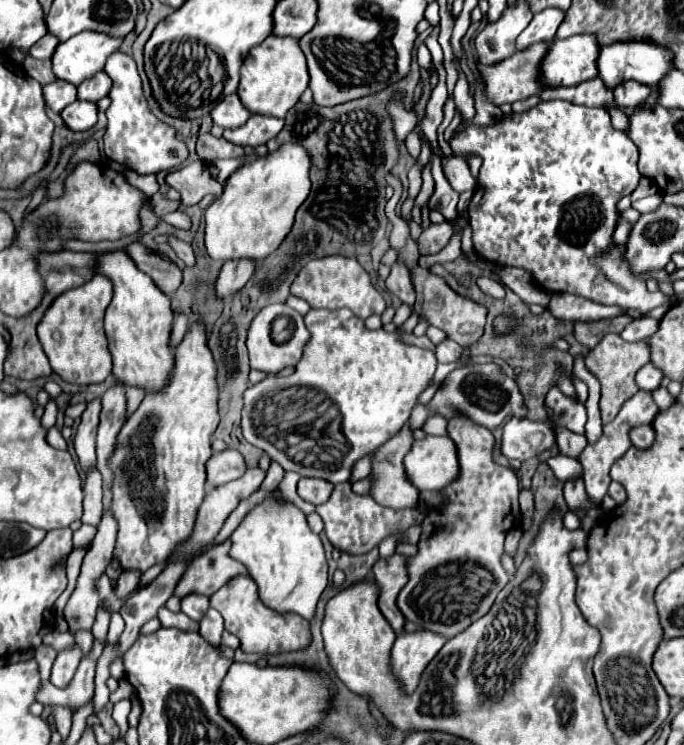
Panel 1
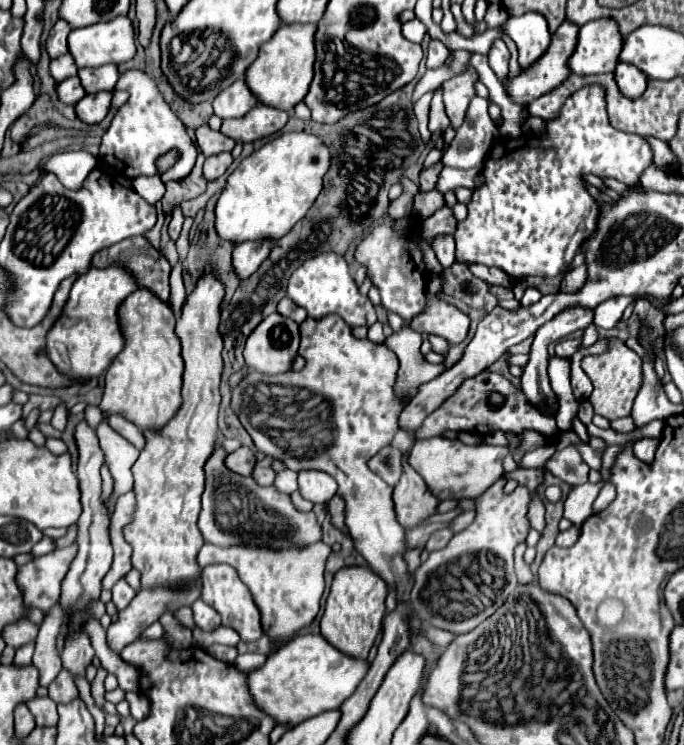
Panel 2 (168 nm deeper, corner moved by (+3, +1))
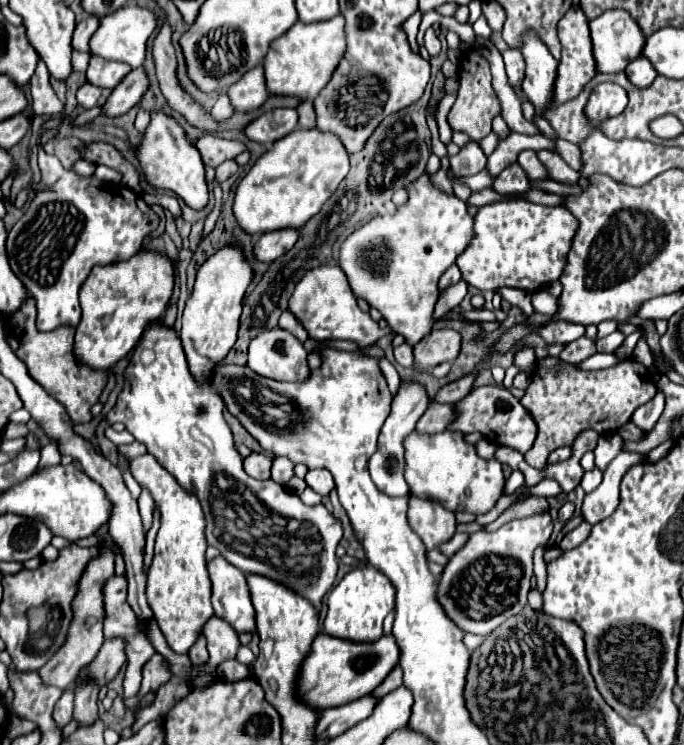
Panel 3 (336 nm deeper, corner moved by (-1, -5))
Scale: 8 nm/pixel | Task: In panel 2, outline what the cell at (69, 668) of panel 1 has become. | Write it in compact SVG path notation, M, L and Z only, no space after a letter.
M62 670L56 680L48 686L48 696L56 702L56 704L66 704L72 702L78 696L78 688L70 676L68 670Z

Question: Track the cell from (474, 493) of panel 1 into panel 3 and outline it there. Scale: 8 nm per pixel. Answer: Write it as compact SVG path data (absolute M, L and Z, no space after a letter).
M536 512L522 520L512 520L494 532L478 530L470 534L468 542L448 560L444 572L436 584L436 600L446 612L446 616L462 630L470 634L486 636L494 628L498 628L504 620L518 614L526 606L526 594L530 590L532 578L532 554L540 544L546 544L552 534L552 518L548 512Z

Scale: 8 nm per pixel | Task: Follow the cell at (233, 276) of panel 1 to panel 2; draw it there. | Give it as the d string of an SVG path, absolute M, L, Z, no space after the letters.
M242 242L242 246L234 248L232 264L240 278L248 278L258 270L258 266L268 258L274 242Z

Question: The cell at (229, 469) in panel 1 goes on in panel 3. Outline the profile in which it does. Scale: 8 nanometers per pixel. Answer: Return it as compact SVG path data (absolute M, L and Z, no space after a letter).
M252 452L250 456L244 458L244 470L258 480L266 480L270 478L270 466L272 466L272 458L264 456L264 454L256 454Z

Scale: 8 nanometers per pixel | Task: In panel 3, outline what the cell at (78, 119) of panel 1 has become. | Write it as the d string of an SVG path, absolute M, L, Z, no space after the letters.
M142 68L132 70L108 96L108 100L102 106L102 114L104 116L122 116L126 114L132 106L136 106L142 98L142 94L148 88L148 78L144 74Z

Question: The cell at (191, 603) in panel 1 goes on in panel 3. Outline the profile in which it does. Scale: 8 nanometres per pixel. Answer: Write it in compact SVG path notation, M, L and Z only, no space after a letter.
M212 616L204 624L204 630L202 632L204 632L206 640L208 640L208 652L210 652L208 666L218 668L224 660L230 660L230 658L236 656L236 650L240 646L238 634L222 618Z

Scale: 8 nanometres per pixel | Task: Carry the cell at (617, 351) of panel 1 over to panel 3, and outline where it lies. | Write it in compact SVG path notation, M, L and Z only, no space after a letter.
M558 358L542 360L542 368L534 372L532 384L520 400L538 424L538 438L524 454L526 462L534 468L544 468L548 454L560 446L570 446L582 430L592 428L600 434L616 432L632 418L638 406L646 404L656 394L654 382L646 374L646 368L634 358L626 358L606 370L578 372L578 368L570 368L570 364L566 364L566 372L550 372L550 368L558 368L558 364L562 364Z

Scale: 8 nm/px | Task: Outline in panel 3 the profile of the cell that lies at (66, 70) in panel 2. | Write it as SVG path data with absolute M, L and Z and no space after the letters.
M74 52L72 54L72 72L84 72L88 68L88 60L90 60L90 54Z

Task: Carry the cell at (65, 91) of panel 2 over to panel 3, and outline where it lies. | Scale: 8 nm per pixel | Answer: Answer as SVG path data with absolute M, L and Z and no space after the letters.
M82 84L76 92L76 100L78 100L78 106L82 108L94 108L94 106L102 106L106 102L106 96L110 96L110 90L108 88L96 88L92 84Z

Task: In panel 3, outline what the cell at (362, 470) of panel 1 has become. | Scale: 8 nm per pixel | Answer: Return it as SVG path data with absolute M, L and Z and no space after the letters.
M430 402L428 412L418 420L416 432L418 432L418 434L444 432L444 430L446 430L446 424L448 424L448 420L450 420L450 410L452 410L452 406L442 406L442 404Z

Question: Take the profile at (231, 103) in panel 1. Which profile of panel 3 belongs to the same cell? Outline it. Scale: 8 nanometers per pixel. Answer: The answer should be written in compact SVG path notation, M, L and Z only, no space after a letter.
M256 66L254 70L246 72L246 76L242 76L238 84L230 86L226 94L230 98L234 112L250 114L250 112L260 110L264 102L268 100L268 90L264 84L264 68Z

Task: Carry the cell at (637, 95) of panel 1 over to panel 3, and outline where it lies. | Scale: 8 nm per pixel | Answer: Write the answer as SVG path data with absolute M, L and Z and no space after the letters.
M640 56L638 60L634 60L634 62L628 64L628 68L626 68L626 76L628 76L628 80L630 80L634 86L638 86L638 88L646 88L646 86L650 86L650 84L654 82L654 78L656 78L658 74L654 72L652 64L650 64L646 58Z

